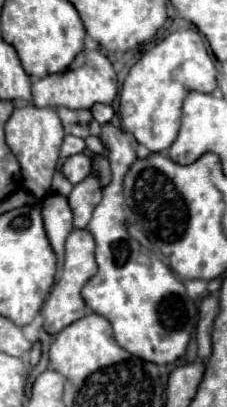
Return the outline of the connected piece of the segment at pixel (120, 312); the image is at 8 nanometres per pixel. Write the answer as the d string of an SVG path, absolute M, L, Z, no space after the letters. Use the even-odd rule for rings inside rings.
M112 124L102 126L100 140L110 148L108 160L112 182L104 188L102 202L94 208L88 224L88 230L96 240L98 272L84 284L82 298L90 310L110 320L114 326L114 338L124 350L154 364L170 364L186 352L190 330L196 326L196 306L188 298L184 282L176 278L162 258L146 250L126 230L130 208L124 202L122 178L136 160L136 144L126 132Z

